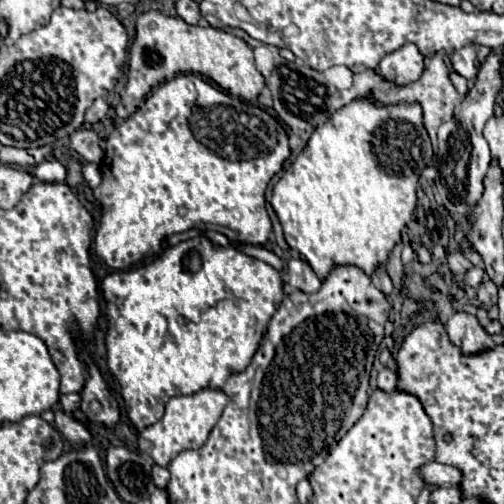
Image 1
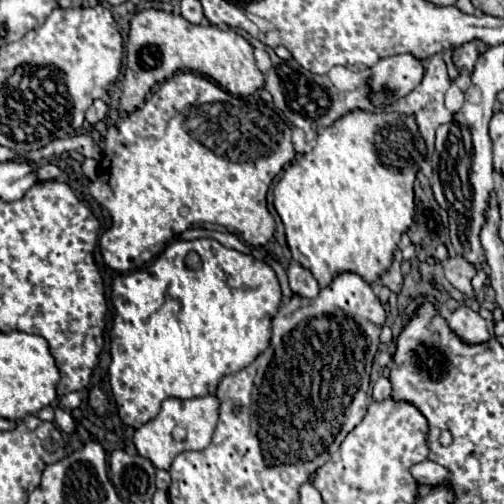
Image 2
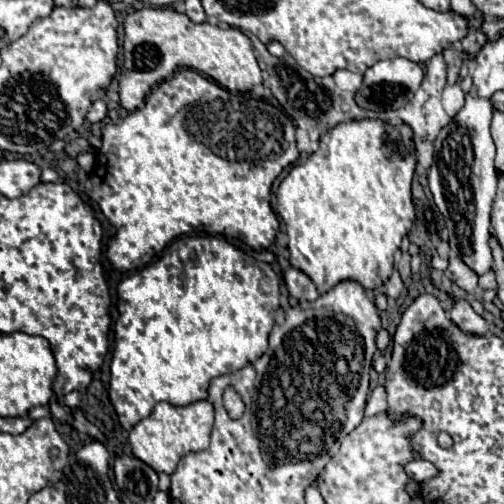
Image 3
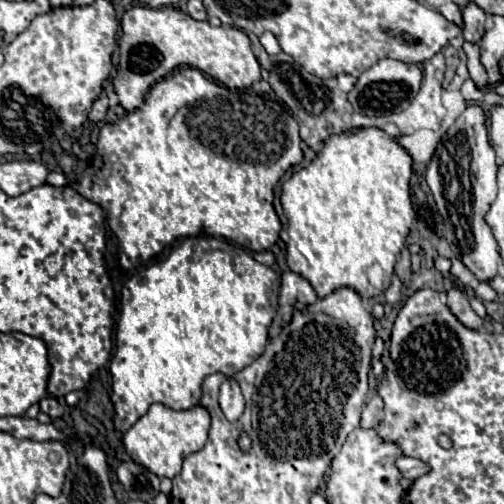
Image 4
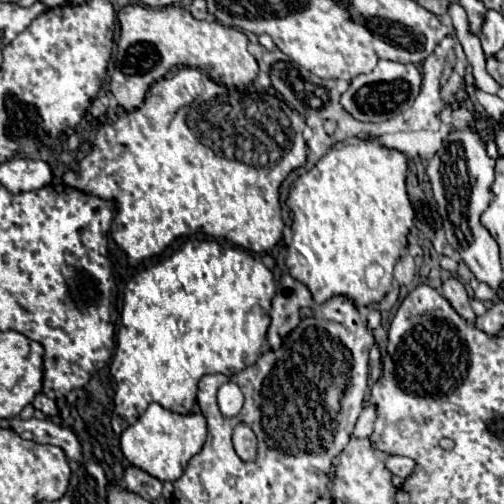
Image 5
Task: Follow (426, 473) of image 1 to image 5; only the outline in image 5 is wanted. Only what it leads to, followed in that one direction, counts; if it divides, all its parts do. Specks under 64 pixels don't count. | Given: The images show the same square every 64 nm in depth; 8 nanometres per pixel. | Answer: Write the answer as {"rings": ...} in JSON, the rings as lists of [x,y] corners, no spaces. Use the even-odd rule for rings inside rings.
{"rings":[[[388,456],[384,464],[394,476],[400,476],[400,478],[406,478],[414,468],[414,460],[404,458],[404,456]]]}

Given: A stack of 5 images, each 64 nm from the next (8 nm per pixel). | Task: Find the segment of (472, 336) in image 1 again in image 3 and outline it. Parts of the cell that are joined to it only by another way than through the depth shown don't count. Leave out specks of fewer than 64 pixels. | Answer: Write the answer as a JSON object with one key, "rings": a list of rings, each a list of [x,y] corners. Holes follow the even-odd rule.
{"rings":[[[460,298],[454,300],[454,304],[452,304],[452,308],[450,308],[450,318],[452,318],[464,332],[470,332],[470,334],[486,334],[486,332],[488,332],[488,326],[486,326],[484,318],[478,316],[466,300],[460,300]]]}

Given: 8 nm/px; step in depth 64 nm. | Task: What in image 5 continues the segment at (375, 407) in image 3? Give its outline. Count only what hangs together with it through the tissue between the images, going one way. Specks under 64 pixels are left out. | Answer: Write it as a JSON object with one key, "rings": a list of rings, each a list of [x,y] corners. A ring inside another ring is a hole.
{"rings":[[[366,406],[352,430],[352,438],[368,438],[372,434],[372,424],[374,424],[374,418],[376,418],[376,410],[372,406]]]}

